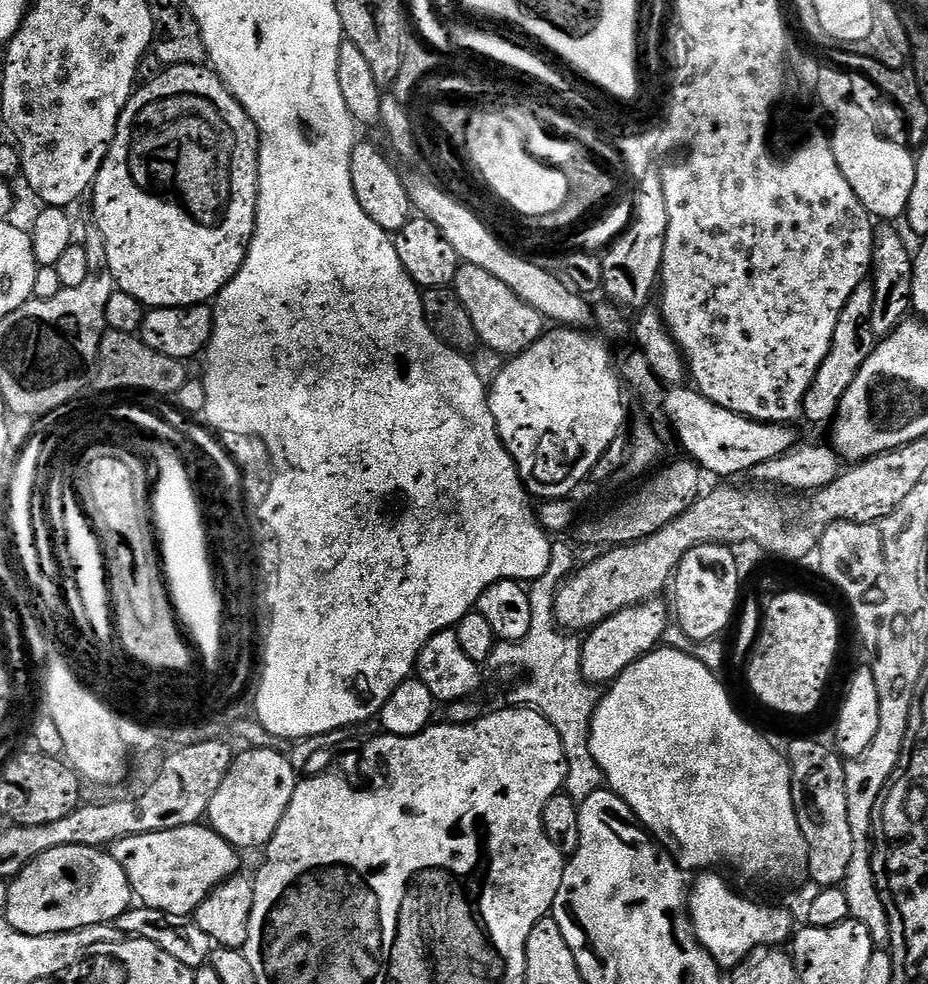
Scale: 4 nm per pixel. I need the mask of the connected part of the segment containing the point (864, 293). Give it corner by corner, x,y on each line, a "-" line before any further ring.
865,282
846,298
846,306
842,306
842,314
838,314
838,326
834,326
834,338
830,342
830,350
818,366
818,374
814,374
814,380
804,394
802,416
812,424
824,424
840,409
842,398
846,390
850,388
850,382
862,370
862,362
870,358
872,349
876,347
878,338
870,330
870,313
874,307
874,290
871,283

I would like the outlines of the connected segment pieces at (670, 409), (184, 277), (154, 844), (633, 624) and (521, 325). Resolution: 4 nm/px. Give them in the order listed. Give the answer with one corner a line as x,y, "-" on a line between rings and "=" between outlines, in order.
672,386
667,389
664,396
664,412
680,439
680,444
685,448
687,455
700,466
705,473
713,472
716,476
740,476
749,473
751,469
766,462
770,458
778,458
786,450
790,450
794,443
792,428
783,424
763,424
745,416
734,414
714,402
701,396
692,386
=
203,64
198,65
174,65
165,67
158,78
154,78
143,86
137,87
133,91
131,98
128,100
128,105
122,110
120,121
116,127
116,133
112,139
112,145
108,151
107,158
102,162
102,166
96,175
96,181
92,183
90,189
90,197
92,196
92,216
94,219
94,227
102,234
102,242
106,246
106,259
110,261
110,270
116,279
116,287
121,292
126,294
134,294
134,298
138,298
138,302
142,302
145,309
150,308
185,308
191,304
208,304
215,301
216,296
224,289
228,283
234,278
234,274
238,274
238,270
242,266
242,262
248,253
248,244
252,240
252,235
256,229
256,203
258,202
258,158
260,157
260,131
257,130
256,124
246,114
246,110
240,106
239,102
232,96
232,91
220,81
220,77
212,71
211,67
=
203,823
191,824
190,826
182,826
181,828
175,828
174,830
162,830
161,832
155,832
154,834
138,834
137,836
131,836
130,838
122,838
118,842
114,842
110,846
110,854
114,858
114,862
118,862
118,866
122,866
122,870
126,870
126,878
130,882
132,887
132,895
143,907
153,908
159,912
165,912
167,916
173,918
188,918
195,913
196,907
209,896
219,884
224,883
226,880
232,879
241,871
240,868
240,856
241,853
232,845
228,844
221,838
211,826
205,826
=
657,598
654,600
647,600
641,604
635,604
629,608
618,610
618,614
608,616
595,628
591,629
583,637
580,645
580,665
582,666
582,674
584,679
593,686
607,685
609,682
616,680
623,674
625,668
629,668
635,660
640,660
650,652
655,652
660,640
664,636
664,631
668,628
668,616
670,620
669,605
663,604
663,599
=
461,263
454,290
462,306
466,306
470,322
474,322
477,341
501,352
504,358
511,358
523,352
546,331
546,321
538,314
538,310
534,310
534,306
522,302
522,298
518,298
518,294
514,294
514,290
510,290
506,282
498,282
494,274
486,274
486,270
478,266

